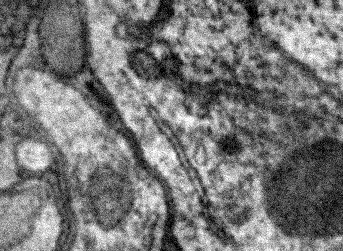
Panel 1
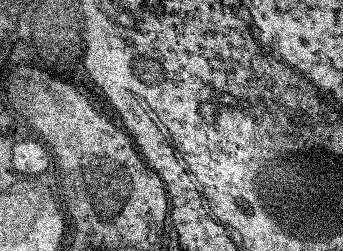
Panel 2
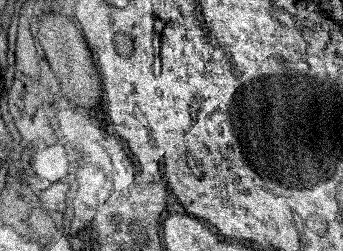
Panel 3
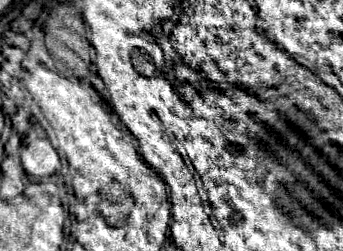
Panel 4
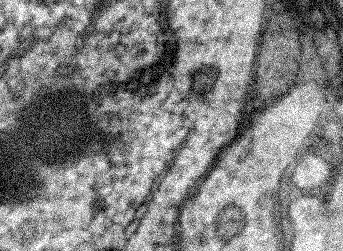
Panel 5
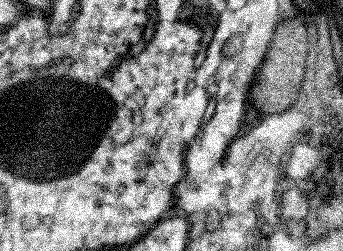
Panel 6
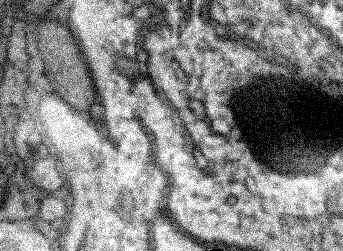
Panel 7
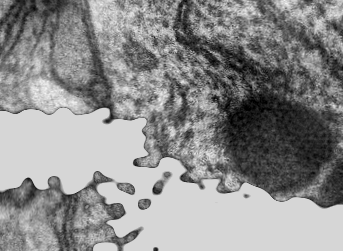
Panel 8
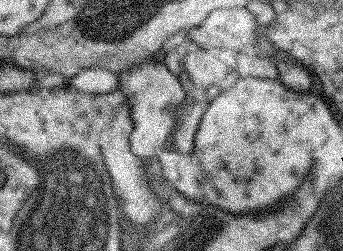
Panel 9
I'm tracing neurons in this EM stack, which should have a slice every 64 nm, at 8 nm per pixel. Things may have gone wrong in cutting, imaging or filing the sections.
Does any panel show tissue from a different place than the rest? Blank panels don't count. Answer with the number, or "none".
9

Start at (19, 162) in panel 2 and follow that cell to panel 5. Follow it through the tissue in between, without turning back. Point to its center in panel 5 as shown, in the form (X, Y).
(313, 172)

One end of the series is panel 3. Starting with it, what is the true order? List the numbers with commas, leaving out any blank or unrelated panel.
3, 6, 7, 8, 5, 4, 1, 2

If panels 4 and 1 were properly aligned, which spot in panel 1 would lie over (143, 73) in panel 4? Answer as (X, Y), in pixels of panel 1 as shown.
(143, 72)

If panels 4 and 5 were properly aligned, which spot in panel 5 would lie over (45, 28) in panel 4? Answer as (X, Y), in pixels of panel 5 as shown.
(301, 32)

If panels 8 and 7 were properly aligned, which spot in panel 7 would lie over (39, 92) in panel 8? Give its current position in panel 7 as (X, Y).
(44, 111)

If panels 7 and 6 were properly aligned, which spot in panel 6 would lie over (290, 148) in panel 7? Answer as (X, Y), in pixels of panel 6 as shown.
(46, 150)

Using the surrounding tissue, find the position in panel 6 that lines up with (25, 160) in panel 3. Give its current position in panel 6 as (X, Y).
(321, 155)

